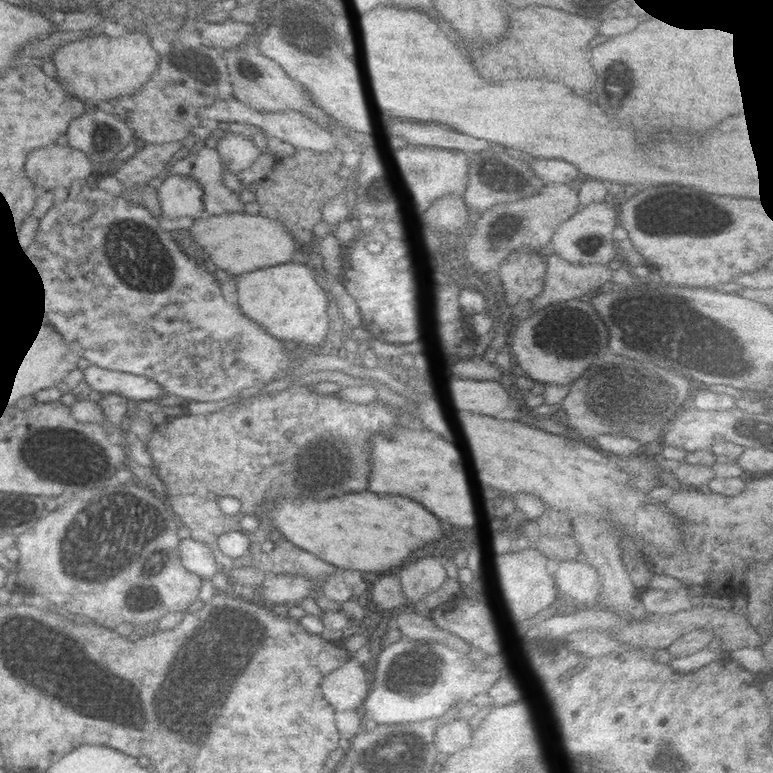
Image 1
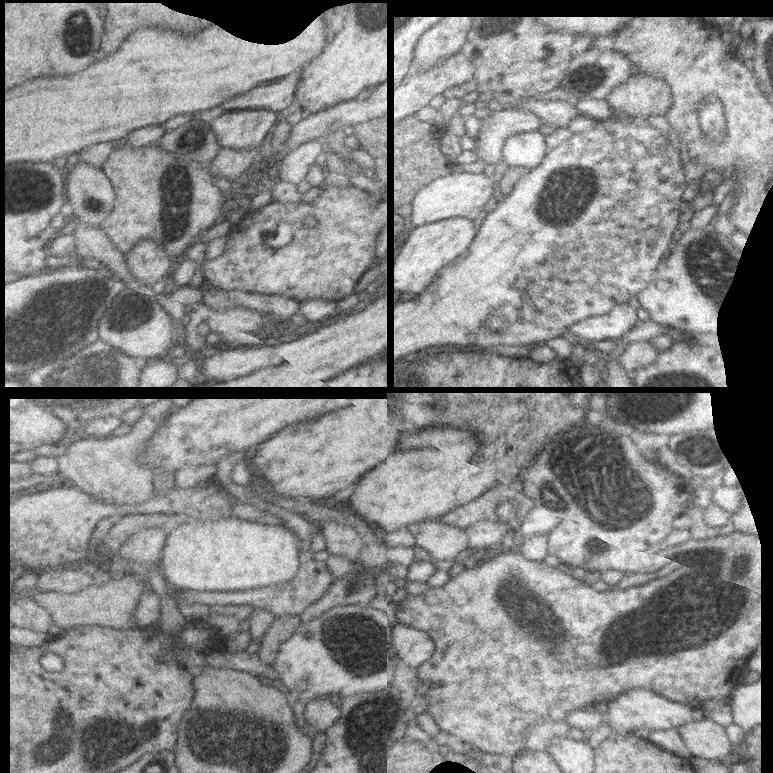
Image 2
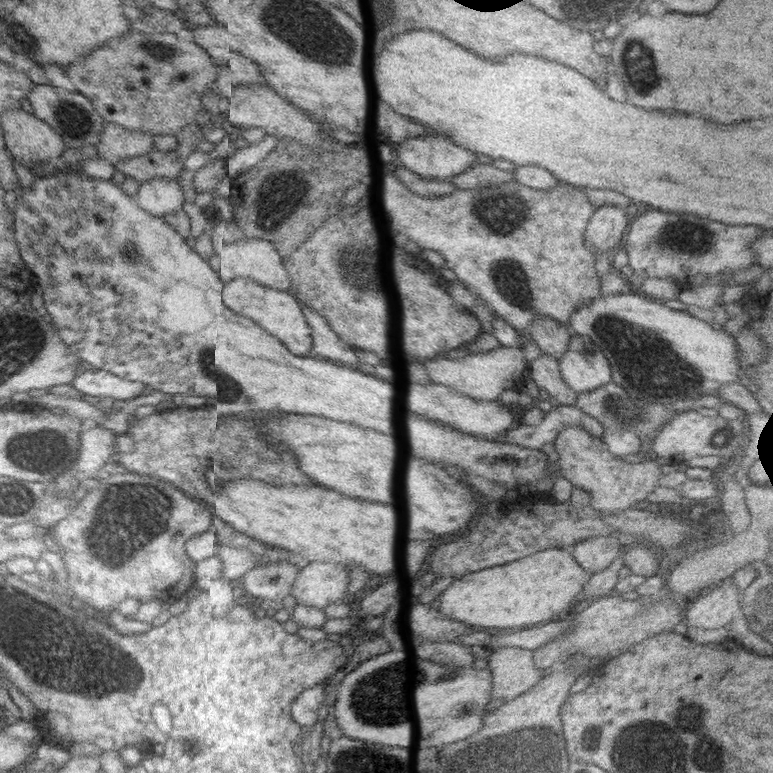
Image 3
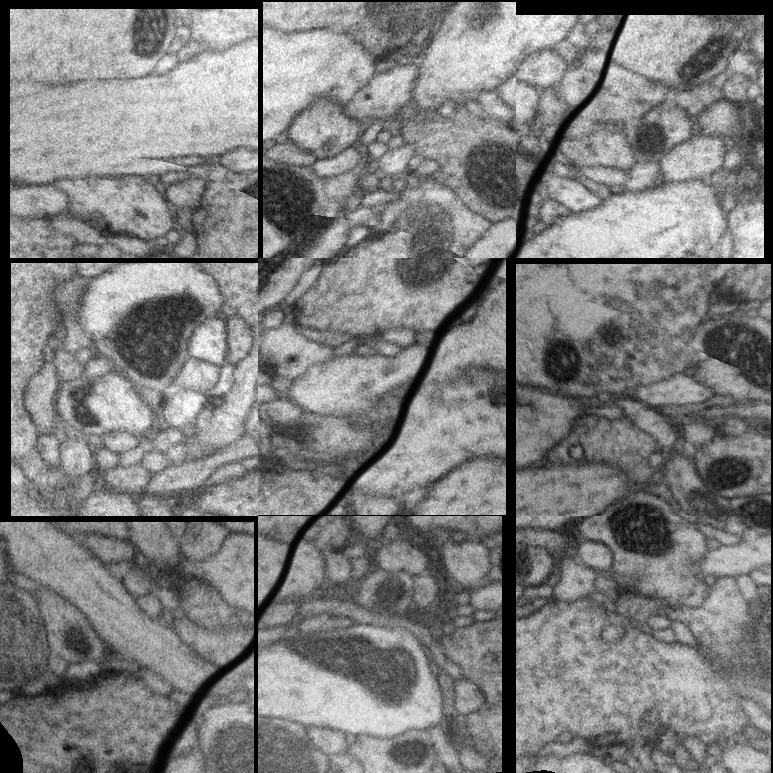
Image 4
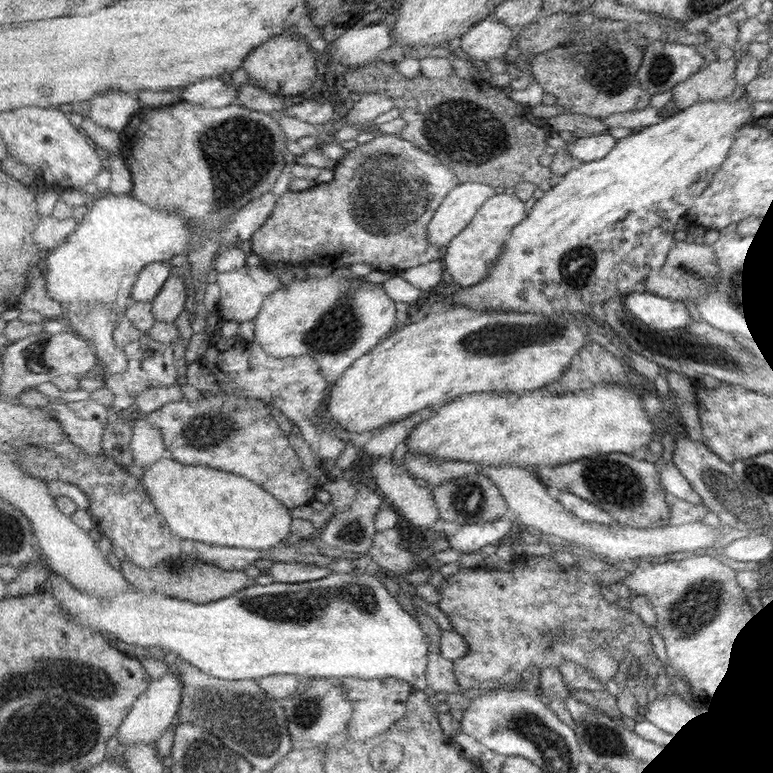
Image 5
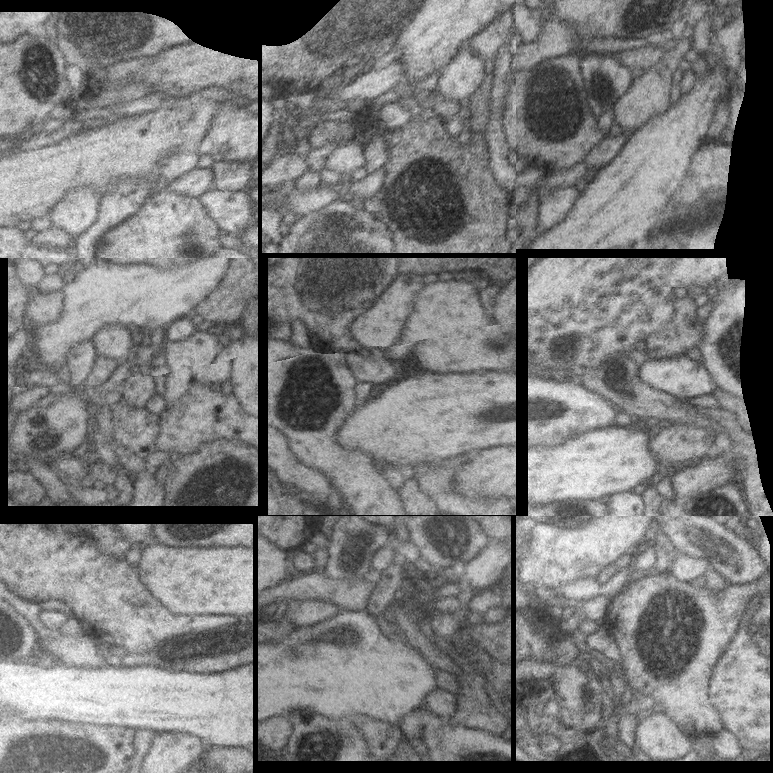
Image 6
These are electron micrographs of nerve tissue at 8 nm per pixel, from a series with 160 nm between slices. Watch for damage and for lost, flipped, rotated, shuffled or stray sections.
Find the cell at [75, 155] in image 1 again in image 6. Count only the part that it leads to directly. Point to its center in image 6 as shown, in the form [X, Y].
[650, 95]

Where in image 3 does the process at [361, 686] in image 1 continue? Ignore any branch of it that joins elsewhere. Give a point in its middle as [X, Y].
[303, 708]

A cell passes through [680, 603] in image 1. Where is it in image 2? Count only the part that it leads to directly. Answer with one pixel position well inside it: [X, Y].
[65, 580]

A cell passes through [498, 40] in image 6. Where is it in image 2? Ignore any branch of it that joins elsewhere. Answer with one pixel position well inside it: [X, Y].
[442, 42]

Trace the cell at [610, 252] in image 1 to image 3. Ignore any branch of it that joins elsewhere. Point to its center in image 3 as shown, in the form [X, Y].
[604, 228]

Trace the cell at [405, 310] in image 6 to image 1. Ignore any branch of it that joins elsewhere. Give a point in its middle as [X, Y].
[239, 244]

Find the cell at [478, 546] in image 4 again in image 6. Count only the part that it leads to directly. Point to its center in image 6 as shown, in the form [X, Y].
[305, 389]

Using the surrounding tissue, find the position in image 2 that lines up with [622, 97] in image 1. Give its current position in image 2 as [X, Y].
[76, 65]

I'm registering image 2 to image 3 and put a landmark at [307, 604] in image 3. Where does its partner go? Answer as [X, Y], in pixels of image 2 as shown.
[439, 548]

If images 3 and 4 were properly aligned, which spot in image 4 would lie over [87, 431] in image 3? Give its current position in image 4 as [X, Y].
[677, 447]

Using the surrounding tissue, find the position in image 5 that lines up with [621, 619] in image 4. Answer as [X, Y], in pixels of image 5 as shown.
[588, 581]

